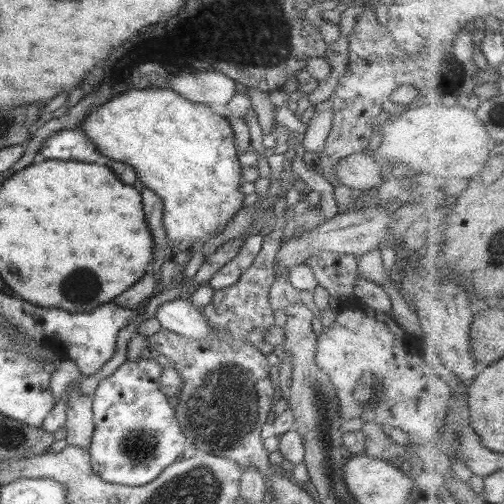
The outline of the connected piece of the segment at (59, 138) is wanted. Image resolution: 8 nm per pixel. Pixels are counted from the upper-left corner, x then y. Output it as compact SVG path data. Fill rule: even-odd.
M77 127L60 130L41 143L41 148L33 156L33 162L41 160L75 160L77 162L93 162L100 154L95 145Z

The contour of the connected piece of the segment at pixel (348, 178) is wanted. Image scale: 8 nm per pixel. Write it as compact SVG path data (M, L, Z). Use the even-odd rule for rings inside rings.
M367 152L341 157L332 168L337 182L351 190L369 190L382 182L380 172L383 168L379 167Z

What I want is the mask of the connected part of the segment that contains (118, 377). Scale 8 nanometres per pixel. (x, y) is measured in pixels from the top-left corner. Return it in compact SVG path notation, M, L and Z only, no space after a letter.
M150 355L135 362L125 361L113 374L100 380L92 397L93 433L87 451L90 456L90 467L99 478L109 484L121 484L128 487L143 486L151 482L172 462L181 458L187 440L165 395L160 391L157 379L162 368Z

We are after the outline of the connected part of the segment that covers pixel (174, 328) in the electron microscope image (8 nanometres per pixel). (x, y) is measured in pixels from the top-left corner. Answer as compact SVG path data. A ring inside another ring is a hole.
M186 296L165 302L154 314L161 328L191 340L213 340L213 331Z

